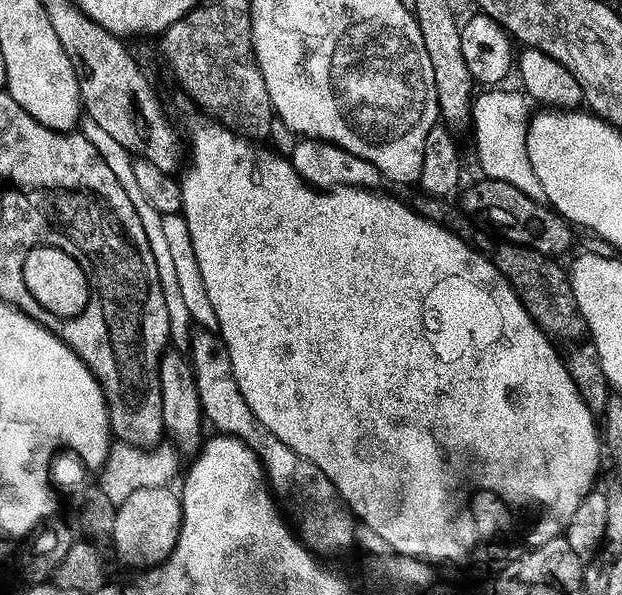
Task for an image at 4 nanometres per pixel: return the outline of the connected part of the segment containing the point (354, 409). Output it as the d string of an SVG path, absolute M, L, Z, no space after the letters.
M199 118L199 121L191 128L191 152L189 148L191 161L189 159L186 161L179 180L181 202L183 203L181 215L185 218L185 226L189 228L189 239L193 242L193 258L197 258L197 270L201 270L201 282L205 282L205 294L217 314L217 332L229 354L237 390L241 390L241 398L245 398L245 402L249 402L249 410L253 410L257 422L261 422L261 426L265 426L265 430L269 430L274 436L281 438L281 442L285 442L285 446L289 446L289 450L301 454L301 458L305 458L309 462L313 462L313 466L317 466L317 470L321 470L321 474L325 474L325 478L329 478L329 482L333 482L333 486L339 491L339 497L343 500L344 505L351 509L356 521L362 527L373 530L373 534L377 534L377 538L381 538L381 542L388 544L391 550L399 553L400 556L426 560L432 566L440 566L448 562L463 562L464 552L477 548L473 542L474 530L468 512L469 501L473 494L483 493L486 489L494 489L495 493L502 494L515 508L516 513L523 515L524 512L531 519L527 524L528 545L547 543L551 539L563 536L569 522L577 514L577 508L581 506L583 499L596 487L595 475L599 472L599 452L601 454L601 428L597 423L597 418L589 410L589 406L585 406L573 378L569 378L569 370L565 370L565 362L559 357L559 351L550 338L535 325L533 318L511 288L510 282L500 274L497 266L486 255L482 256L477 249L470 248L461 237L454 236L449 229L442 228L441 225L434 224L433 221L426 220L423 216L418 216L413 209L406 208L401 201L394 200L391 196L382 196L382 191L379 190L365 188L320 190L313 188L306 180L299 177L297 170L291 165L290 159L283 157L282 160L277 153L270 152L269 149L263 147L267 146L260 146L258 143L248 140L247 137L239 135L238 132L231 131L218 120Z

